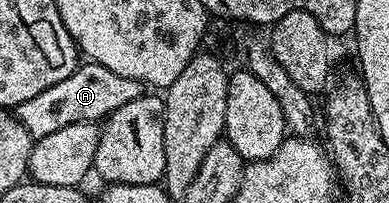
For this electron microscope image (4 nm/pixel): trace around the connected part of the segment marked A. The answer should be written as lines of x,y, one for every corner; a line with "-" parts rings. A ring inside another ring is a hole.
87,61
75,68
68,80
60,80
60,84
44,88
44,92
32,96
32,100
24,100
24,104
16,107
16,117
30,137
37,140
60,128
68,128
68,124
73,122
101,123
112,112
116,112
116,108
124,108
124,104
141,98
143,93
141,82
116,76
116,72
108,72
108,68

